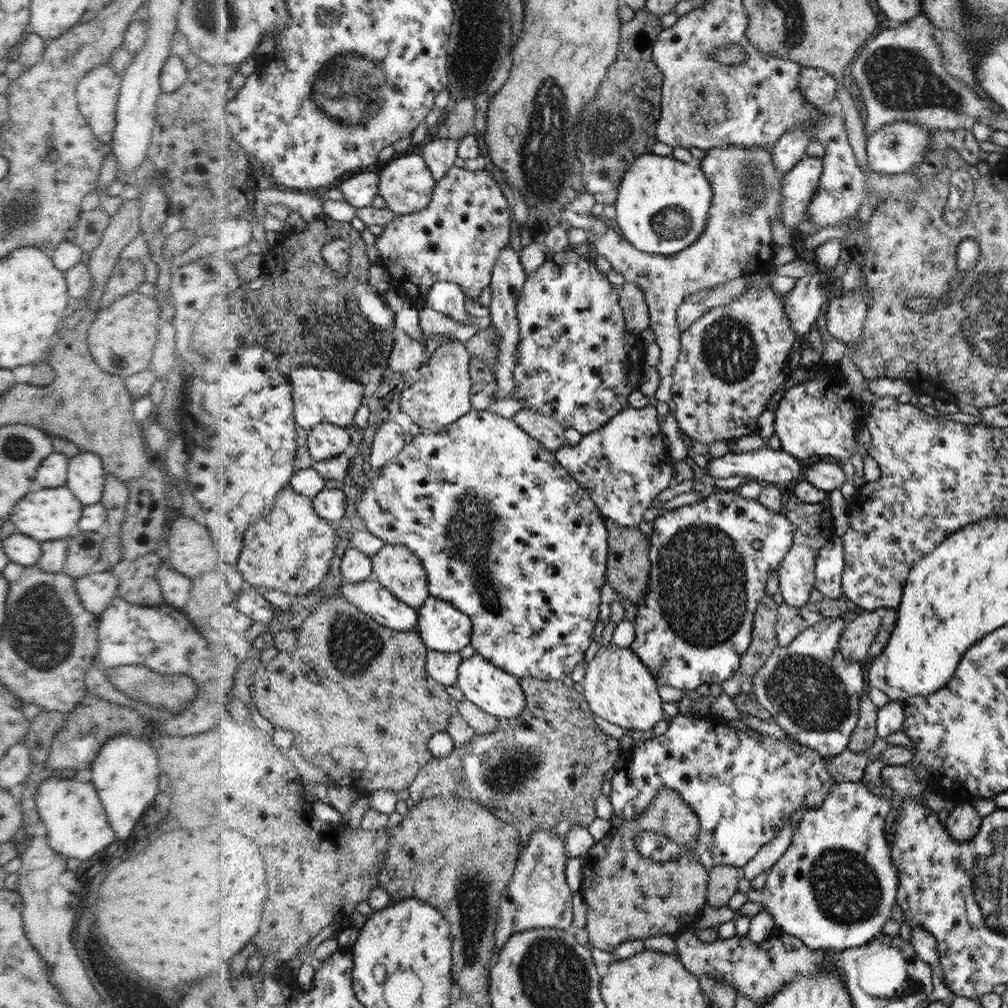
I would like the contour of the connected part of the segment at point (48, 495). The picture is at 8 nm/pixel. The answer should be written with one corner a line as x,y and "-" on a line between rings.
66,485
56,488
35,487
16,502
8,519
13,522
17,532
27,534
43,543
56,539
68,539
74,534
78,529
81,509
80,500
72,494

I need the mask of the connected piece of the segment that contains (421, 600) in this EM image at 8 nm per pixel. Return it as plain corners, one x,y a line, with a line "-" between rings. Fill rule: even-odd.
387,545
373,557
373,565
380,582
410,606
423,608
433,595
423,559
408,546

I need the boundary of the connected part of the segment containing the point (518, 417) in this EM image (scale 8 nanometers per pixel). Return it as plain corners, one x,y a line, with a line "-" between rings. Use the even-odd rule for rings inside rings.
521,409
512,418
522,427
532,438
539,439
550,451
557,451
566,444
564,431
566,428
552,416
544,416
540,412

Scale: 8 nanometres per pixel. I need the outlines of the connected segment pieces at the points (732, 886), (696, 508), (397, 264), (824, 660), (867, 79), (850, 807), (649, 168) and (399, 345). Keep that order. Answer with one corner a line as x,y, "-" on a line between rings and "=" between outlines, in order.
716,865
710,868
708,878
708,904
714,908
728,905
728,900
738,891
738,867
=
736,489
724,490
711,493
679,508
664,512
652,522
654,532
652,532
650,545
651,574
648,582
647,596
638,602
638,610
634,619
635,639
629,646
648,665
648,669
656,677
660,684
667,684
674,688
688,689
689,691
698,688
701,684
711,684
711,682
722,683
732,677
734,672
740,668
744,653
750,648
750,632
754,632
754,616
758,612
760,604
764,598
764,588
766,588
766,578
772,570
776,570
782,562
784,556
792,546
792,526
786,515
771,510
756,499
744,498
=
482,166
476,171
454,167
448,171
446,178
437,181
435,195
428,208
414,214
398,215
376,238
376,244
396,285
428,295
439,283
454,282
464,288
465,297
473,299
484,286
491,284
491,274
498,257
510,240
510,218
508,200
492,172
=
828,617
820,620
796,635
788,646
776,647
766,662
753,674
753,690
758,703
762,704
772,716
774,722
785,730
787,734
799,743
799,746
810,747
818,752
819,756
830,758
844,753
851,743
851,734
858,724
858,702
864,694
866,682
864,672
858,661
850,662
845,659
839,650
839,641
842,640
843,630
847,619
842,617
=
921,10
910,21
900,25
884,25
880,34
872,38
864,50
861,50
859,58
850,67
850,74
855,78
864,99
863,104
866,106
867,119
864,126
865,140
868,136
880,127
896,120
908,120
908,122
919,123
922,128
926,129
971,129
976,121
981,124
987,124
991,119
1002,115
1000,110
990,108
990,104
976,96
974,90
966,88
946,72
942,61
942,48
938,48
936,40
933,38
934,26
930,24
930,19
926,19
926,13
=
866,780
854,783
844,782
836,783
830,788
830,794
823,802
823,805
817,809
806,811
802,820
798,822
788,850
776,861
774,866
769,868
766,885
761,890
756,890
751,893
752,899
762,903
764,910
772,915
777,930
781,930
783,934
794,936
802,940
802,942
811,950
822,950
827,952
840,952
846,949
854,949
856,947
866,945
868,941
874,940
883,932
888,921
890,921
890,910
896,898
896,884
899,884
899,872
897,874
897,867
893,855
888,850
886,844
886,818
890,814
890,795
887,791
882,791
881,796
876,796
868,790
868,786
864,784
=
640,155
624,174
612,224
638,250
671,255
692,246
704,232
712,196
711,181
698,166
678,162
673,156
=
412,336
396,337
396,350
392,350
392,370
407,372
422,368
426,362
426,344

